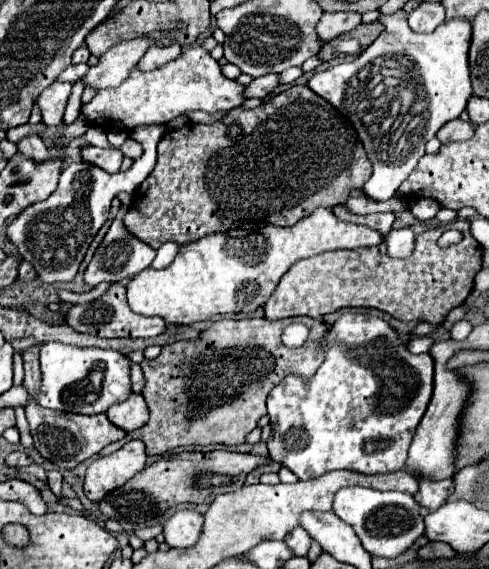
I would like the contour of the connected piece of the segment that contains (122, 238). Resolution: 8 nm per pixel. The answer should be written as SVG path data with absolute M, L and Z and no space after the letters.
M121 204L119 214L115 216L115 220L113 220L107 236L103 238L103 242L101 242L101 246L97 248L91 264L89 264L87 270L85 270L85 282L87 282L89 286L97 286L97 284L101 284L101 282L113 284L113 282L119 282L119 280L125 280L125 278L133 278L133 276L137 276L139 272L143 272L143 270L147 270L147 268L151 266L151 262L153 262L153 258L155 258L155 250L153 250L149 244L145 244L145 242L141 242L139 238L135 238L135 236L125 228L125 224L123 224L123 216L125 216L125 214L127 214L127 206Z

